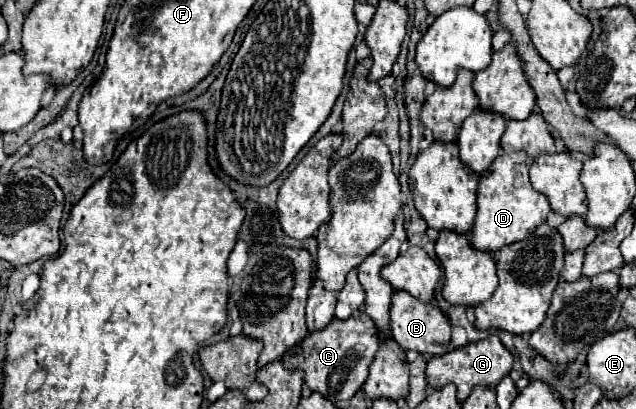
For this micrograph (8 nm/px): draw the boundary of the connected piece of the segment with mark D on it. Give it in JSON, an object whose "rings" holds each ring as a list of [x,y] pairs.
{"rings":[[[524,151],[502,153],[488,171],[480,175],[478,183],[478,213],[472,227],[472,245],[480,251],[498,251],[504,245],[510,245],[522,235],[528,235],[538,223],[546,219],[550,203],[546,195],[538,193],[528,177],[528,157]]]}

